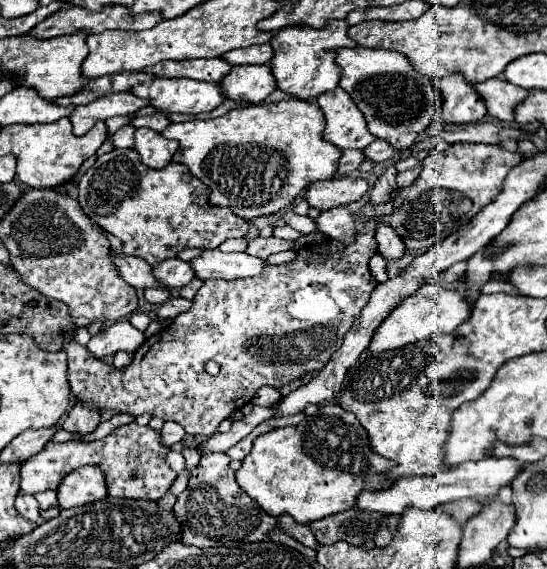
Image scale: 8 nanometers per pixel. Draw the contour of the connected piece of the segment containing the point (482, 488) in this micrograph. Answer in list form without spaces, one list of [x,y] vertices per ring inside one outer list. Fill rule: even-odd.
[[[483,458],[477,462],[463,462],[453,468],[445,468],[437,476],[407,476],[395,480],[389,488],[363,490],[357,496],[355,510],[359,512],[381,512],[381,514],[403,514],[405,508],[415,506],[421,510],[431,510],[439,504],[459,500],[459,498],[489,498],[497,496],[499,490],[511,484],[525,468],[525,462],[517,458]]]

